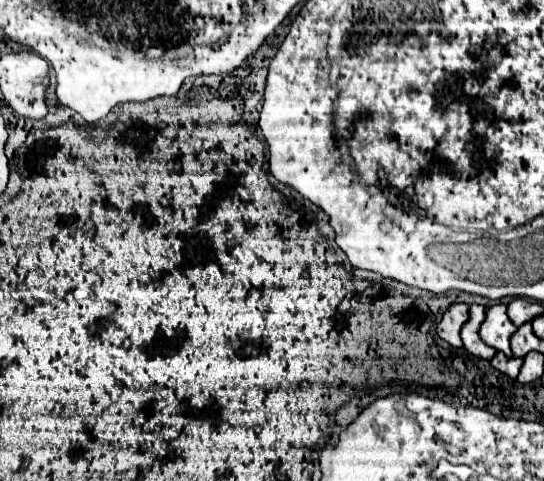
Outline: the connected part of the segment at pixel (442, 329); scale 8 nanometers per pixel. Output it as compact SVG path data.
M465 303L451 305L437 325L437 335L443 341L447 341L451 347L463 347L459 333L461 333L461 327L467 323L467 319L469 319L469 305Z

